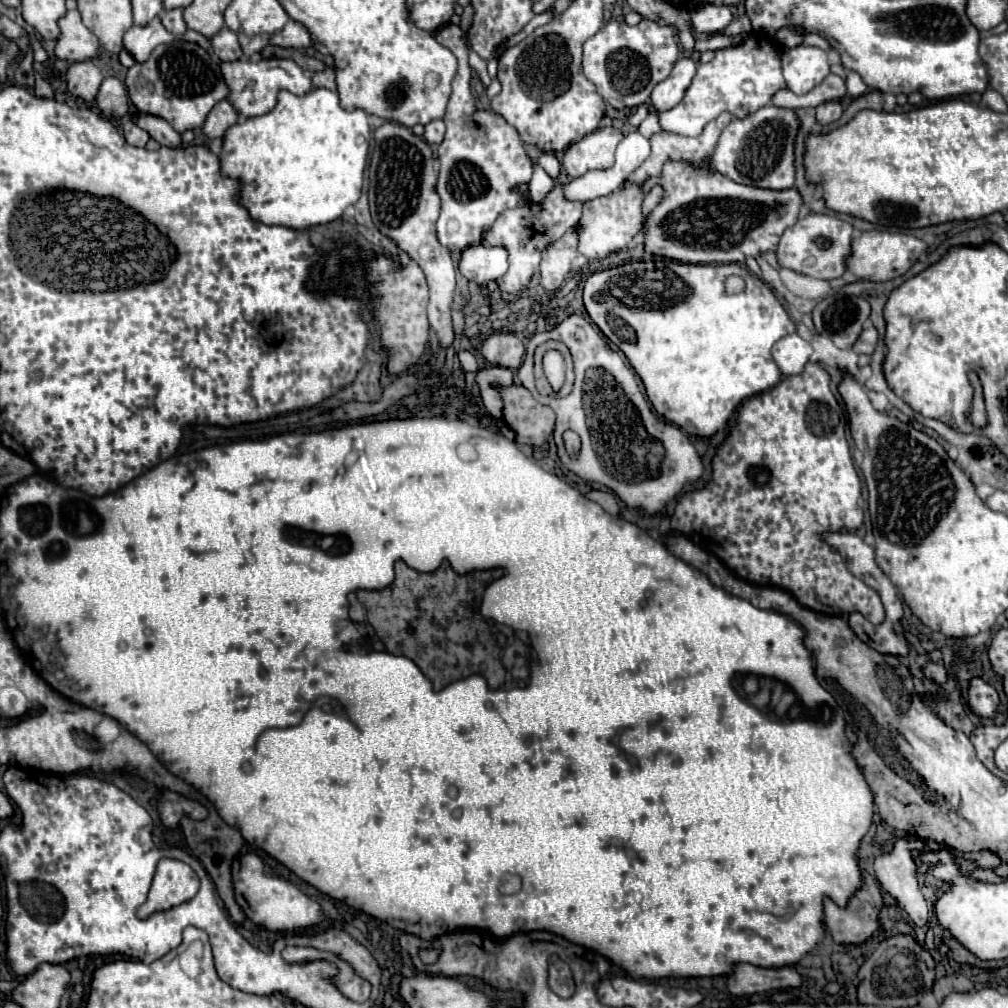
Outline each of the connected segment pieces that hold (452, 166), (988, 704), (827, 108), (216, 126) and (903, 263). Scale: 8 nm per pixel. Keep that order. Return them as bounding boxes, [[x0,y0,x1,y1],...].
[[435,25,533,251],[969,677,999,717],[817,101,843,125],[203,101,239,137],[847,231,927,281]]

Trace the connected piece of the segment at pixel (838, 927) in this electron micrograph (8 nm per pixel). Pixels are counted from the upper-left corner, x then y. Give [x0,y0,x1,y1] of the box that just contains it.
[825,897,881,945]

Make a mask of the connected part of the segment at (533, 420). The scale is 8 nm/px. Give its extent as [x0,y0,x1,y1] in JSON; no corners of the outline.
[501,383,555,447]

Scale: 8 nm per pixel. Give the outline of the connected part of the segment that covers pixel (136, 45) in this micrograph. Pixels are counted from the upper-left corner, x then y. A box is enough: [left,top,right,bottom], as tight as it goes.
[123,17,171,61]

